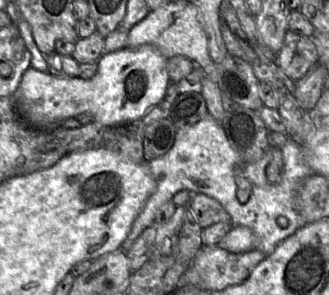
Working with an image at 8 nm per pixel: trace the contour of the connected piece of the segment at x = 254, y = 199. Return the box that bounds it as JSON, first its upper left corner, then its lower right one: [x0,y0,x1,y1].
[120,114,307,255]

